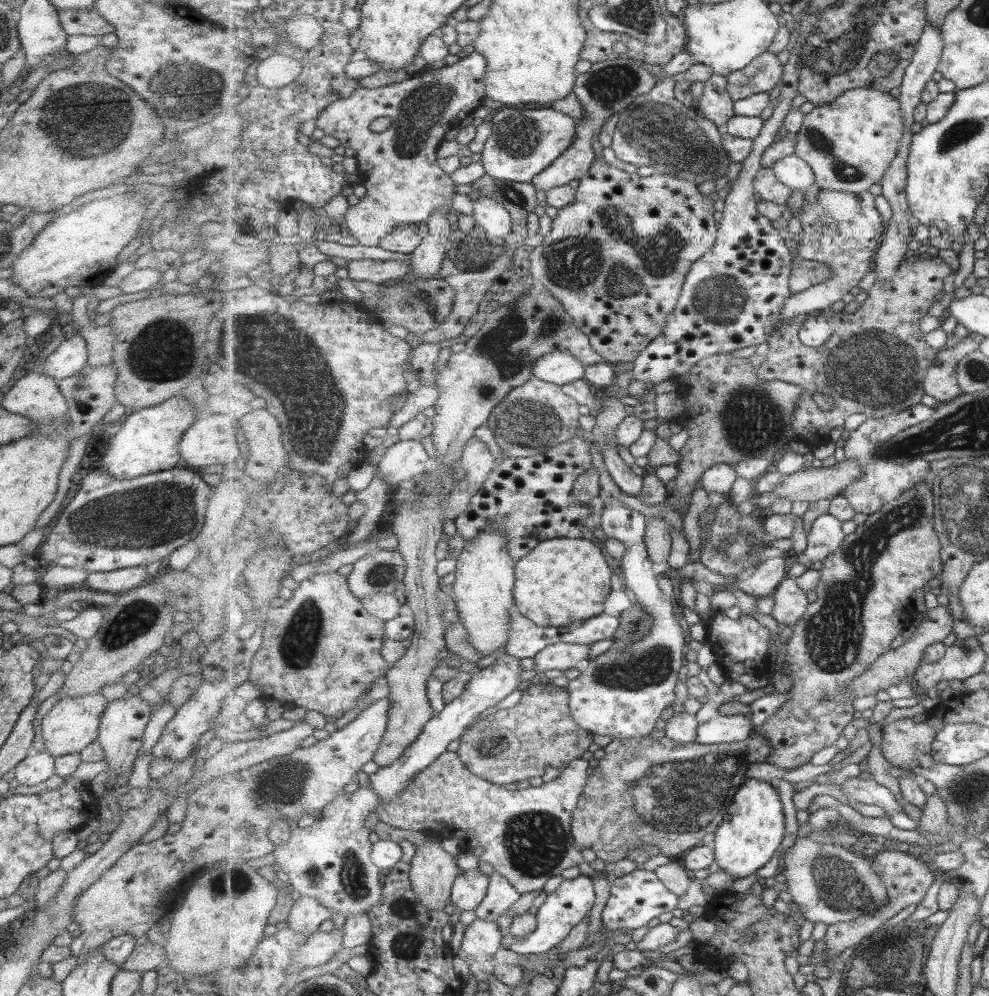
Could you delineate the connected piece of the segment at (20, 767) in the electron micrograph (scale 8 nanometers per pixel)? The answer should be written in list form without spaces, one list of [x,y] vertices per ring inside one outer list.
[[[45,750],[42,752],[31,751],[21,762],[14,766],[14,779],[18,784],[35,786],[47,780],[54,774],[54,757]]]

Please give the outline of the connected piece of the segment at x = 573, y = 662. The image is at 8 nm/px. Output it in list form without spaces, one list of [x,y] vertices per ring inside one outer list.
[[[559,642],[543,649],[534,656],[534,671],[547,672],[547,670],[569,670],[569,668],[582,668],[590,655],[591,647],[587,644],[569,644]]]

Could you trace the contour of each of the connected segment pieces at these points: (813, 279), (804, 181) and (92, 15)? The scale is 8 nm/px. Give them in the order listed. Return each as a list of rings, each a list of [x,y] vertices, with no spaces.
[[[799,254],[793,257],[793,270],[789,278],[791,294],[799,293],[831,279],[832,269],[821,261],[807,260]]]
[[[796,154],[776,160],[772,164],[772,169],[777,178],[793,190],[804,192],[816,183],[812,166]]]
[[[56,9],[61,28],[67,35],[86,34],[100,37],[114,32],[115,26],[103,20],[95,10]]]

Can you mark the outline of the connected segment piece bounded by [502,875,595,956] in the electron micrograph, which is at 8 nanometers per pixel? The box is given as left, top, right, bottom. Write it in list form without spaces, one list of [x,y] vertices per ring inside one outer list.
[[[579,875],[574,879],[565,879],[559,887],[547,895],[545,902],[536,912],[538,917],[537,928],[528,937],[516,937],[511,934],[504,935],[502,946],[530,956],[550,952],[572,933],[572,930],[589,914],[589,910],[595,904],[595,886],[593,879]]]

